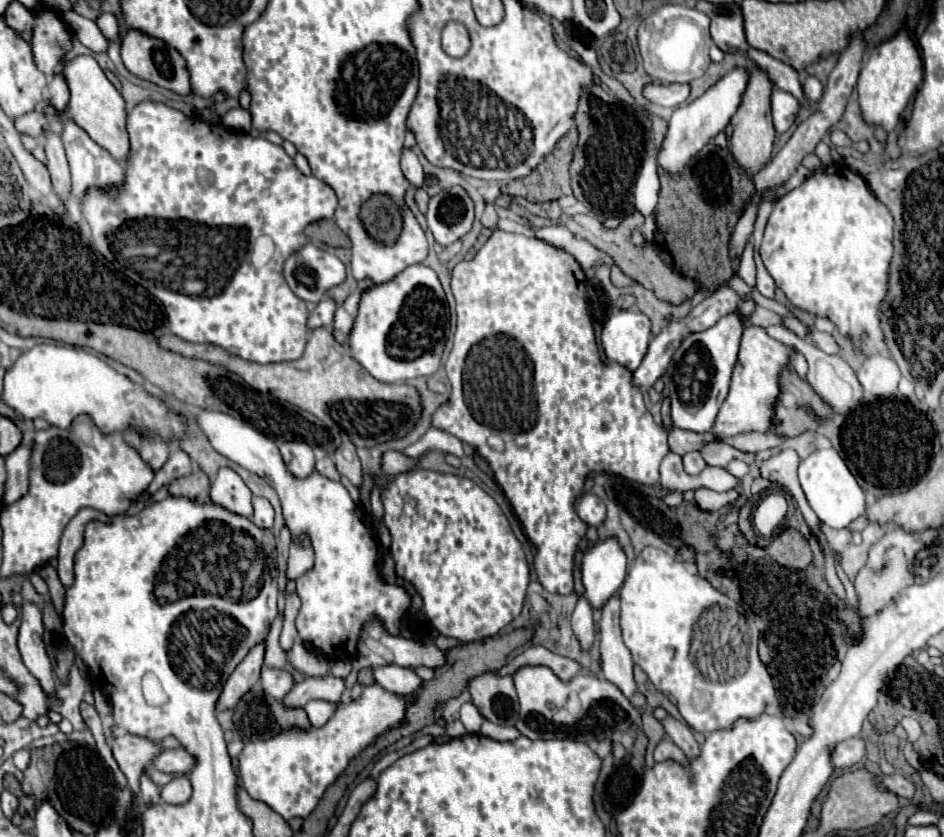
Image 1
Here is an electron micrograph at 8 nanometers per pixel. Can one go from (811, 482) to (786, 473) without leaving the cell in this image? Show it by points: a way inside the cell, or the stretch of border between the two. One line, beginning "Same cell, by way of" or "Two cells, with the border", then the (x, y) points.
Two cells, with the border (799, 467), (797, 476), (802, 491), (821, 524)

